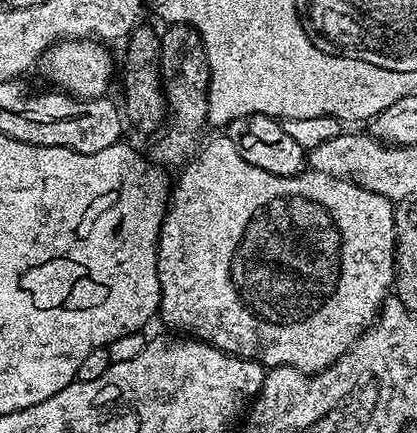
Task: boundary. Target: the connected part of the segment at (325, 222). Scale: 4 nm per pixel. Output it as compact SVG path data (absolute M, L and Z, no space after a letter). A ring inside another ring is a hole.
M224 136L214 138L206 147L203 145L181 167L180 173L182 175L178 178L178 183L173 183L172 197L168 202L168 209L165 218L162 219L162 231L158 234L158 275L160 276L160 304L158 305L158 314L163 318L168 325L171 326L171 331L181 332L183 335L189 336L197 341L206 342L210 346L215 346L218 350L224 351L226 354L232 354L240 358L254 359L261 362L266 368L271 366L292 366L301 370L303 373L313 373L325 369L330 366L340 355L345 354L350 349L352 343L357 340L367 327L375 321L376 315L379 313L382 303L387 297L388 291L386 289L393 287L396 282L396 275L394 273L394 208L395 203L390 199L380 196L376 192L372 192L368 188L358 186L355 182L349 182L343 178L336 176L324 176L324 172L316 172L309 168L303 169L302 173L294 176L280 176L272 172L264 172L264 168L256 168L256 164L248 164L248 160L244 160L244 156L240 156L240 152L236 152L236 148L232 144L232 140L228 140Z

